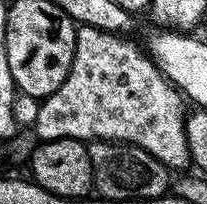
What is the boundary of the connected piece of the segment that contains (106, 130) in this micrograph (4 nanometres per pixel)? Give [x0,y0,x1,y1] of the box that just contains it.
[33,26,191,170]

